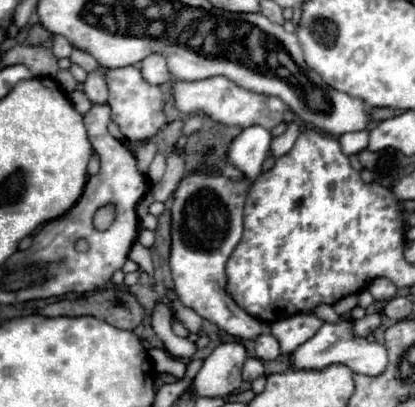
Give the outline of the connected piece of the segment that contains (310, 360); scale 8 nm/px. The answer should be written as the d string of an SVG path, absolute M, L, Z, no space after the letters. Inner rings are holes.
M341 320L339 324L327 324L325 322L313 338L309 338L305 344L301 344L293 352L293 356L291 356L293 368L297 368L297 370L319 370L319 368L325 368L329 364L345 364L355 374L365 374L365 376L383 374L387 364L389 364L387 348L379 342L367 342L365 338L353 338L353 334L349 334L349 330L351 330L351 324L347 324L345 320Z

